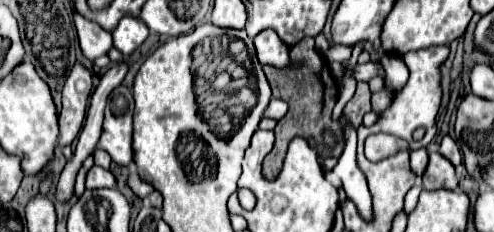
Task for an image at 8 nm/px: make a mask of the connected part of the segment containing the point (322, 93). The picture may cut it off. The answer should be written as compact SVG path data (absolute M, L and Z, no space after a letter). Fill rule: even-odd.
M311 37L301 39L297 45L291 47L289 55L291 55L293 63L303 63L303 67L289 67L289 69L273 69L269 65L263 67L263 71L267 75L267 81L271 85L272 96L275 99L283 99L288 104L287 115L277 121L274 129L274 147L262 163L263 176L269 181L274 180L281 171L289 141L295 136L303 137L306 140L313 139L317 144L317 154L323 160L330 155L338 159L345 144L343 137L339 139L342 136L340 121L331 119L331 113L333 113L333 107L335 107L335 101L337 101L337 87L335 87L335 81L333 81L333 77L327 69L327 63L315 51L315 41ZM329 87L331 87L331 91L329 91ZM324 129L331 129L336 136L337 144L333 150L322 144Z

